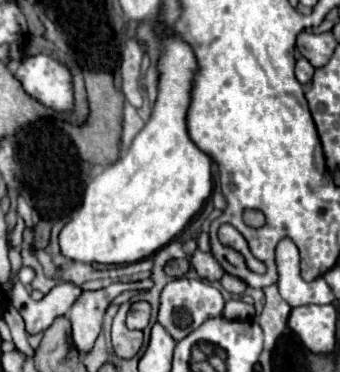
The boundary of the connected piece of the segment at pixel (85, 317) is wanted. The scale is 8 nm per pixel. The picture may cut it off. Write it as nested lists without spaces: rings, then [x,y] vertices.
[[[147,278],[136,282],[110,284],[108,288],[102,288],[102,290],[82,290],[80,298],[76,298],[76,302],[72,304],[72,308],[66,314],[72,322],[74,346],[82,354],[86,354],[92,348],[96,336],[100,334],[106,308],[110,306],[110,302],[120,292],[124,292],[124,290],[147,290],[152,285],[151,278]]]

